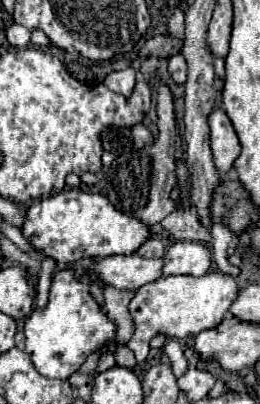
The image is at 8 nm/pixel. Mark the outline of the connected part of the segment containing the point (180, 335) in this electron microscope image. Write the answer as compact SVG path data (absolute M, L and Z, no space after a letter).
M220 271L206 273L202 277L192 275L172 275L172 277L160 277L158 281L152 281L150 285L144 285L136 291L136 297L130 301L130 313L136 323L136 331L132 339L128 341L128 347L136 355L136 366L139 370L146 361L148 355L148 343L156 333L166 333L168 339L184 339L184 337L196 337L198 333L206 329L214 329L222 323L224 315L228 313L230 305L238 297L238 285L234 277L224 275Z

